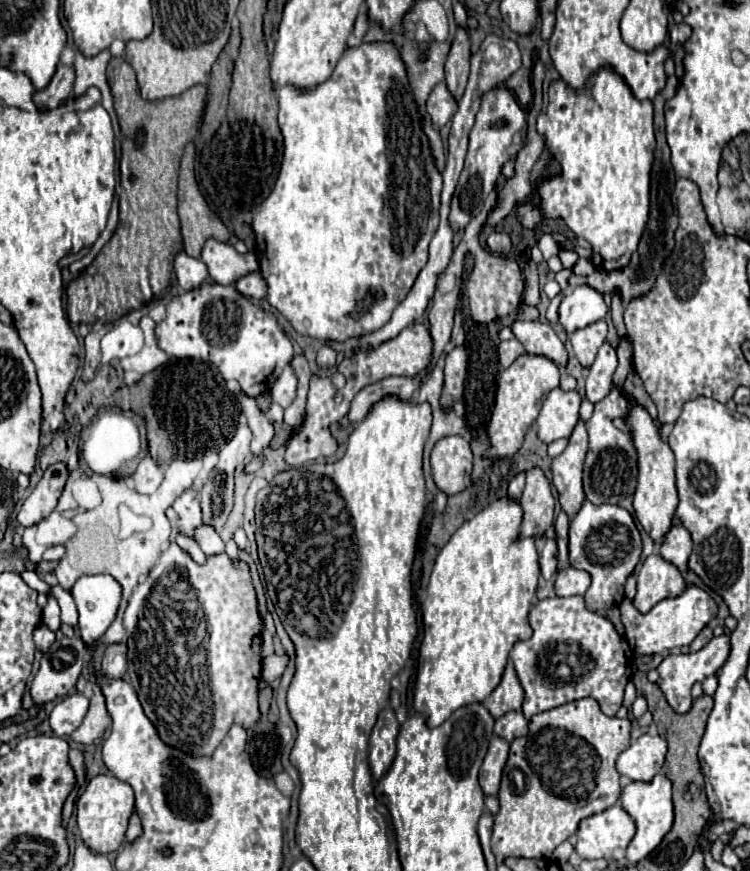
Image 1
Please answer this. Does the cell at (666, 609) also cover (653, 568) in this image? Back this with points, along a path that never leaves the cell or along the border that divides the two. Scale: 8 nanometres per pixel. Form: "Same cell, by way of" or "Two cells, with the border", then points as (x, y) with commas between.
Two cells, with the border (632, 600), (635, 608), (641, 614), (646, 614), (661, 600), (683, 595), (687, 585)

